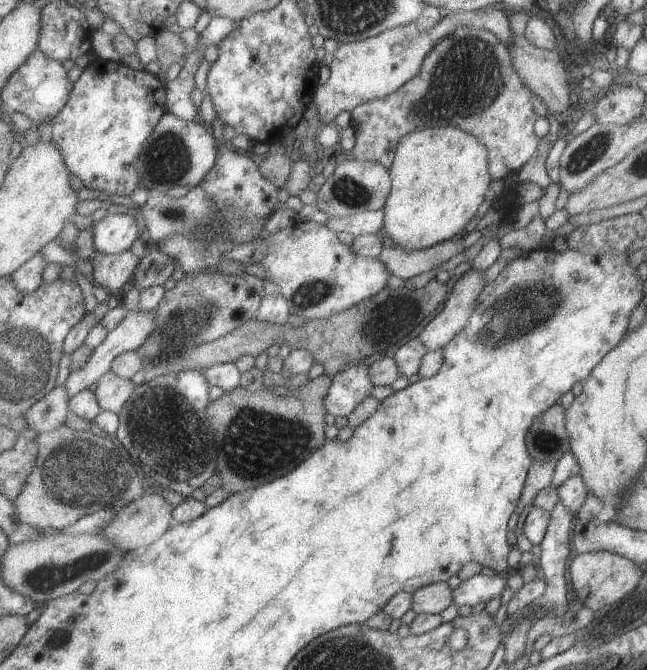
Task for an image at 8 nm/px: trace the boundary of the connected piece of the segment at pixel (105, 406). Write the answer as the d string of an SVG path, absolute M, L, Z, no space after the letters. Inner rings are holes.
M110 371L98 381L94 390L102 411L111 411L119 415L135 388L136 385L131 380L121 378L119 374Z

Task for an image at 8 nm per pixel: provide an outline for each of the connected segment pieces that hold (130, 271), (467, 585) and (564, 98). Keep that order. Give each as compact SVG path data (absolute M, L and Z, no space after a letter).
M94 249L91 259L95 267L94 282L103 283L113 293L121 293L123 286L135 277L141 262L139 259L140 257L133 254L131 250L126 253L107 255Z
M477 574L470 580L462 581L454 590L454 604L459 607L463 605L474 607L479 603L487 604L495 596L501 596L505 586L507 586L506 574L495 574L494 577Z
M516 36L515 42L509 48L514 62L514 68L518 71L522 80L528 85L528 88L533 90L545 102L550 112L560 117L571 109L568 98L570 88L566 84L566 79L568 78L567 68L563 66L564 64L561 63L555 50L536 48L526 36Z

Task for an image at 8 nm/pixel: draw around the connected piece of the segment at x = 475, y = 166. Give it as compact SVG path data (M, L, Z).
M453 126L407 134L397 146L390 172L392 192L384 208L384 229L404 250L424 250L464 236L493 182L486 144Z

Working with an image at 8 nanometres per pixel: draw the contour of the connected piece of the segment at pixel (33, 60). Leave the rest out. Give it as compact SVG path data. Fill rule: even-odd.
M38 49L7 82L3 90L2 103L5 108L27 116L33 127L39 127L45 122L51 124L53 118L62 113L67 102L70 102L72 93L74 83L67 68Z

